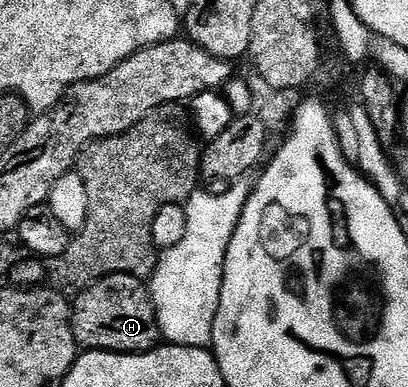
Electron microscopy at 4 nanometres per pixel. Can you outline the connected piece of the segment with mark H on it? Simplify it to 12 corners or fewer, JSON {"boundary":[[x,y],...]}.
{"boundary":[[118,273],[71,306],[76,346],[147,353],[161,334],[148,286]]}

